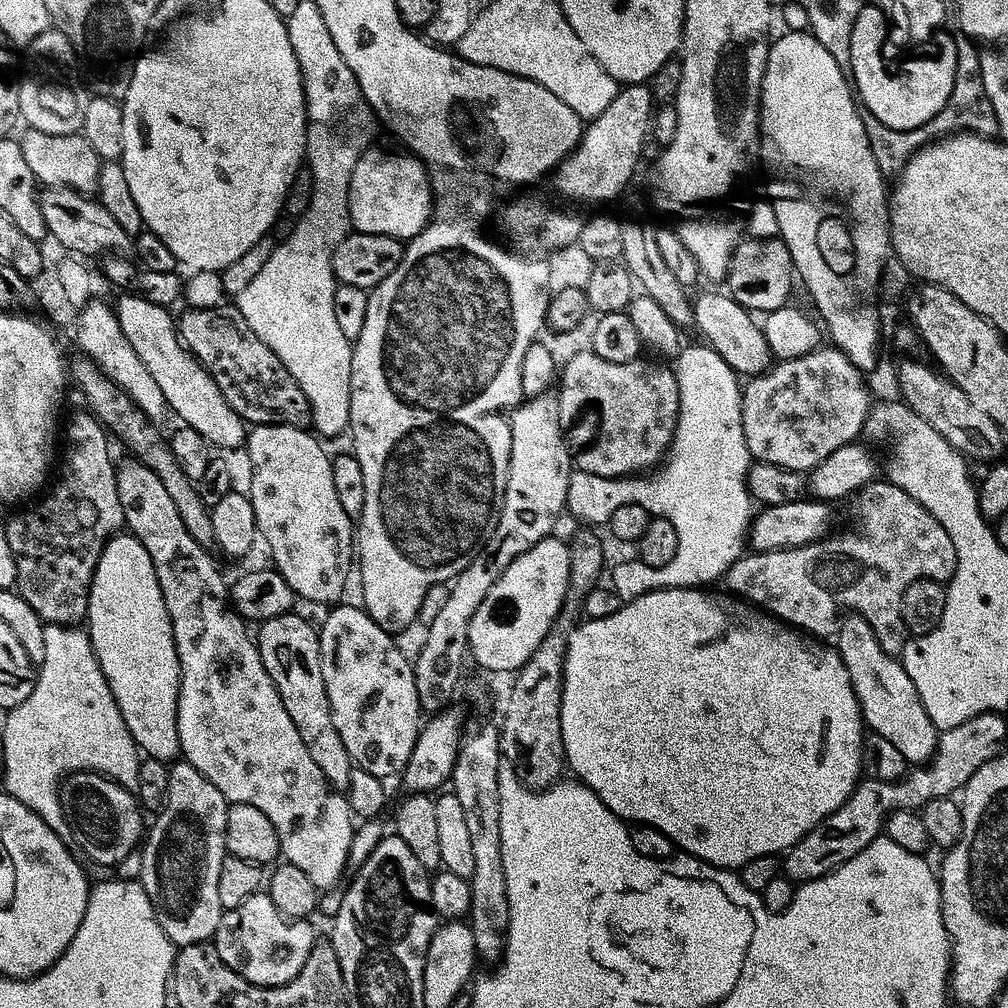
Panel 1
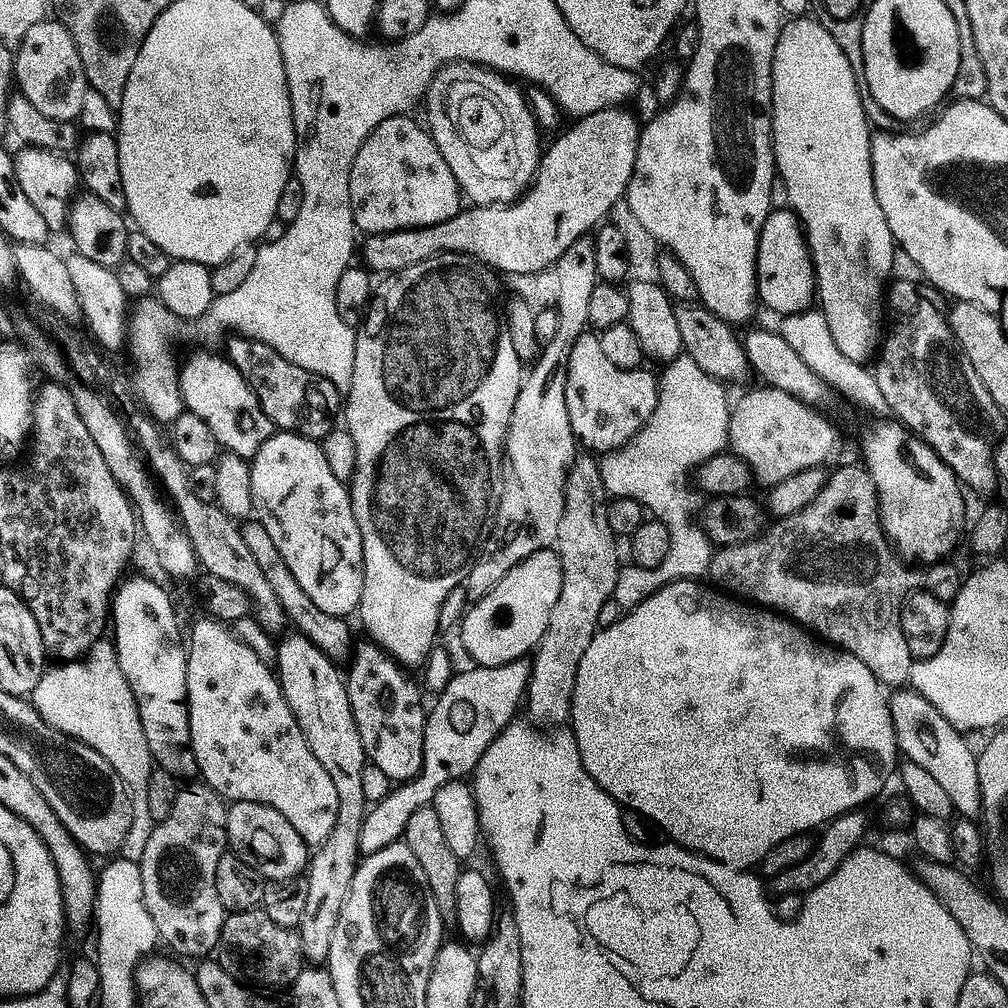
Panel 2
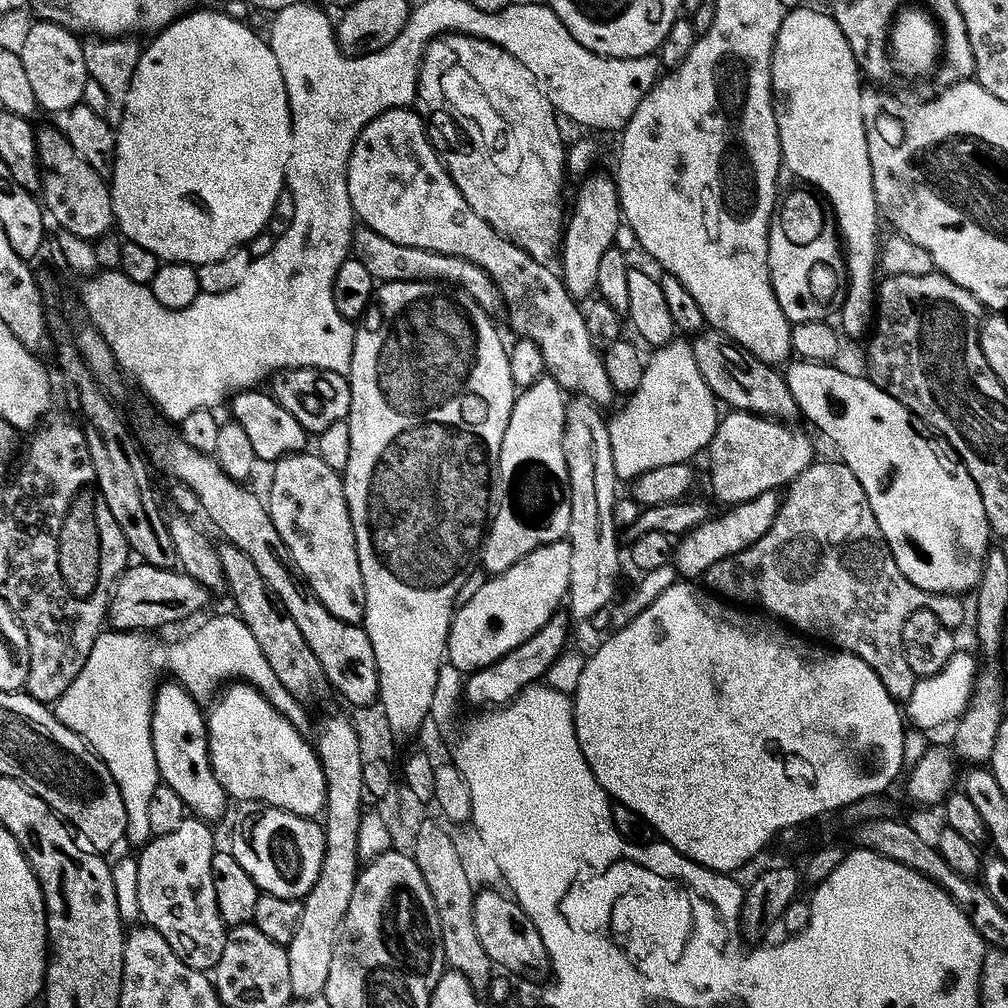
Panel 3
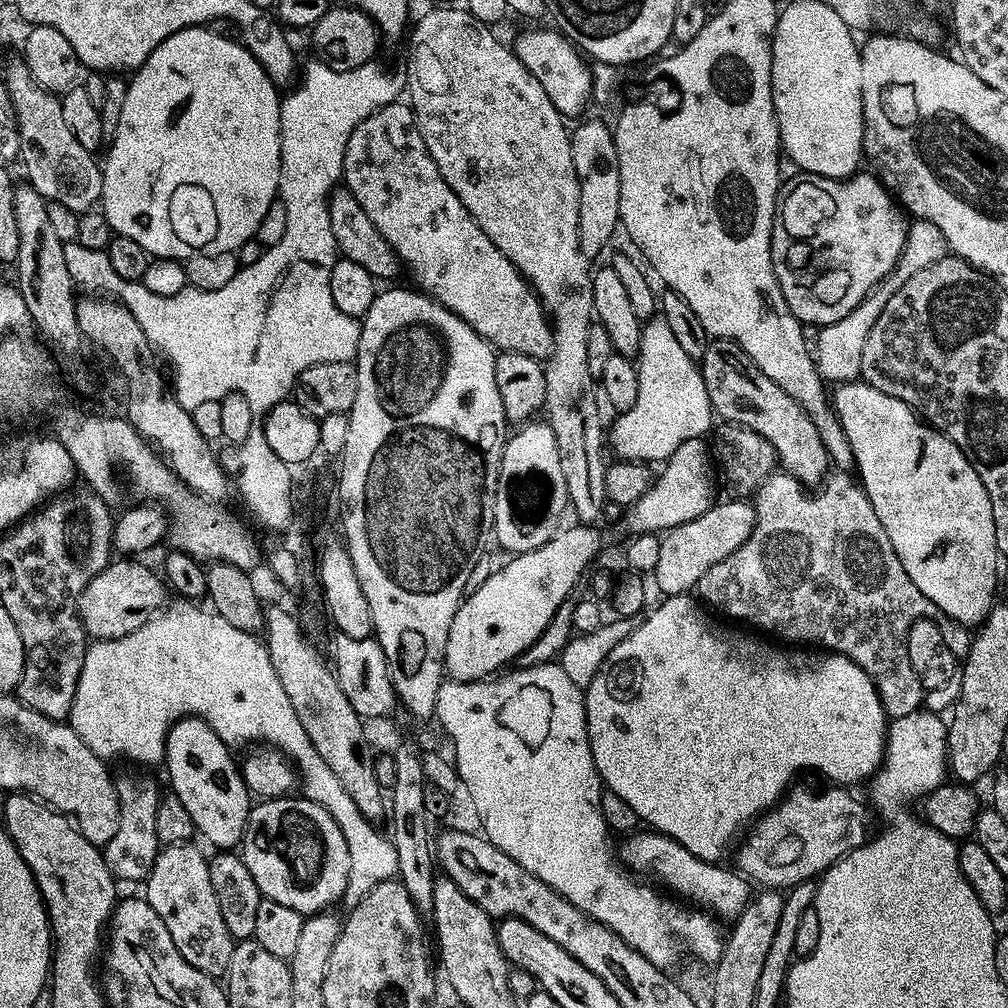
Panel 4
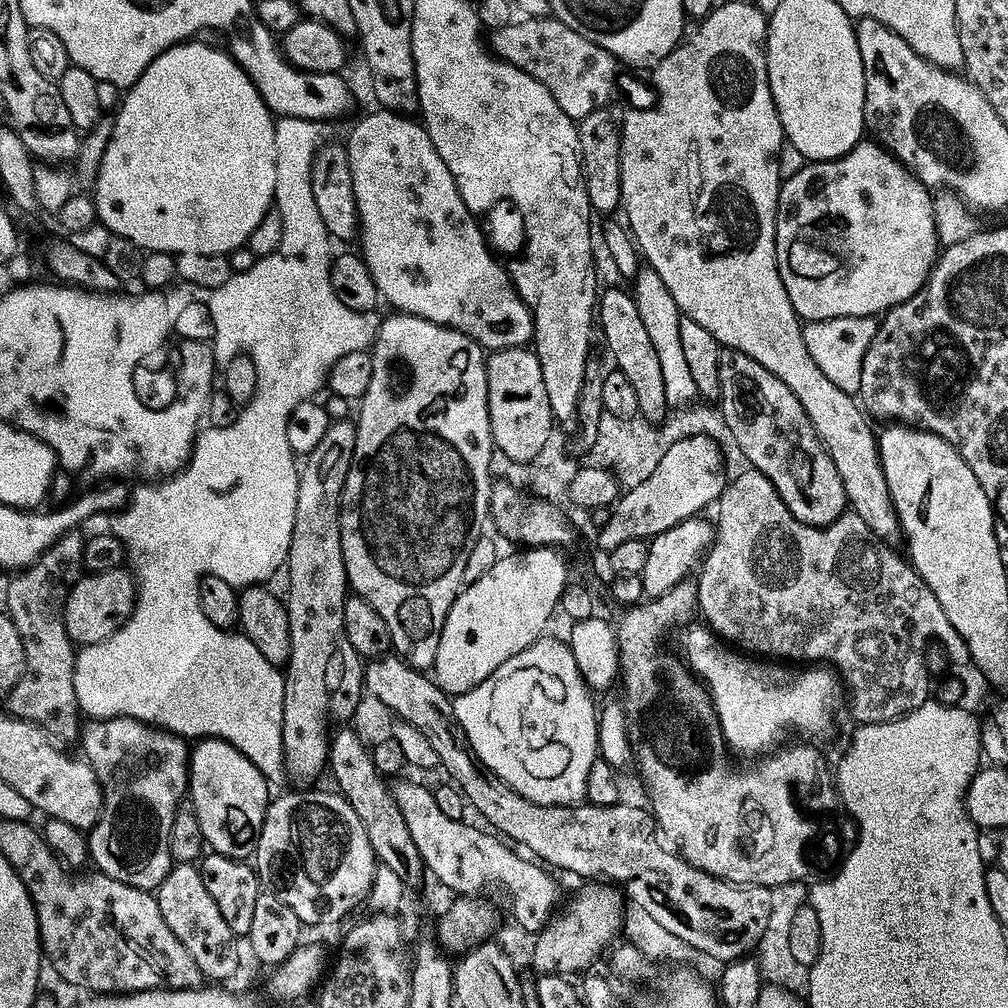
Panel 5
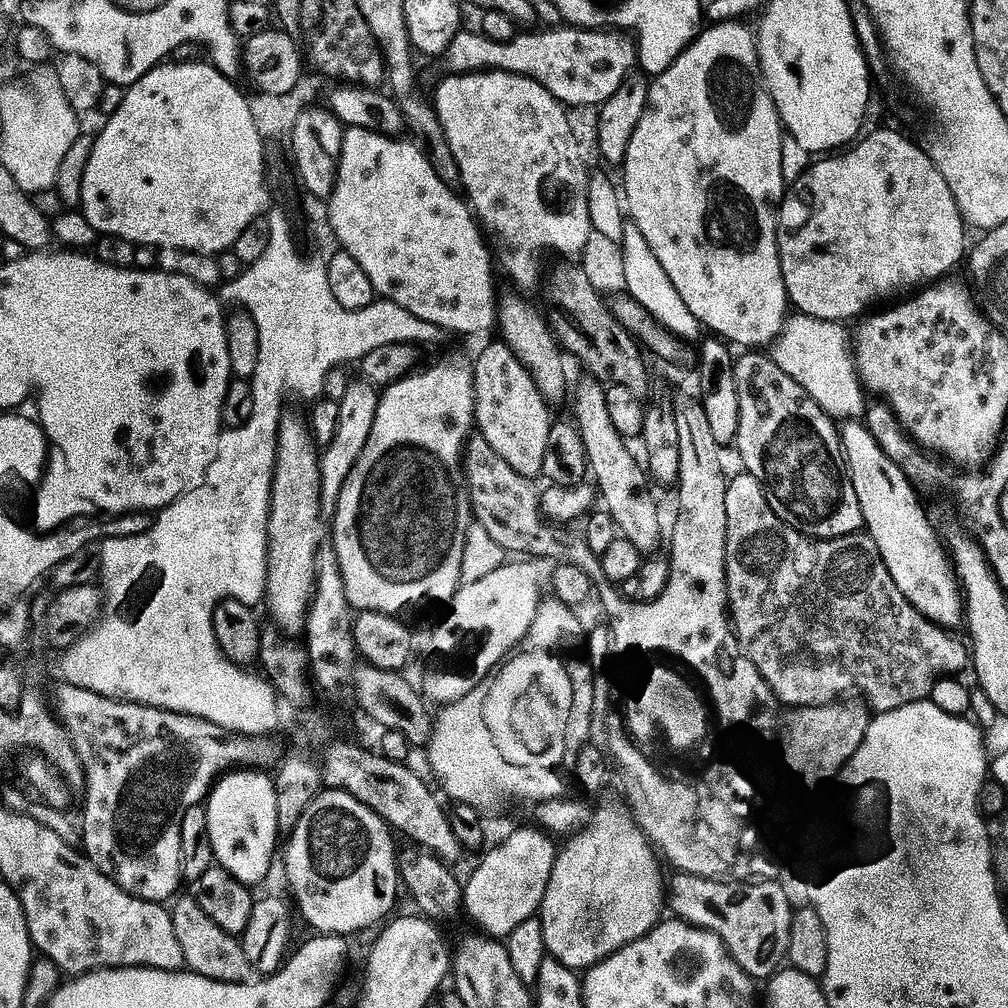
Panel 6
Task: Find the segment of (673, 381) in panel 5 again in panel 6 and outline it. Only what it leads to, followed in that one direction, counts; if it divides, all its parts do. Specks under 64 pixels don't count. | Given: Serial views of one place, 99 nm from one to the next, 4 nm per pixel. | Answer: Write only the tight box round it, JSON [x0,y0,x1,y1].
[622,222,702,341]

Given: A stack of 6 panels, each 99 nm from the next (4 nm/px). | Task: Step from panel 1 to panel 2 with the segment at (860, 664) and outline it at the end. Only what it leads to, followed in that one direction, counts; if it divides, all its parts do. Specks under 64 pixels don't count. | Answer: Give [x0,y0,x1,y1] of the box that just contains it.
[890,690,984,821]

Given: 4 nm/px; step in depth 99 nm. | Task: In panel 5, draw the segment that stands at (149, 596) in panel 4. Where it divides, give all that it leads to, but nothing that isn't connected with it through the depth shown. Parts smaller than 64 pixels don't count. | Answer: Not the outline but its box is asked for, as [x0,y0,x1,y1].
[64,567,138,648]

